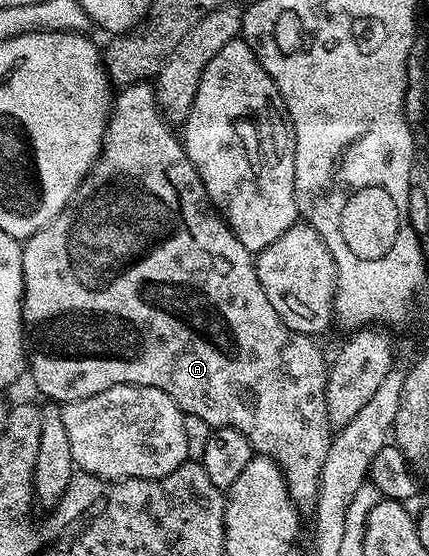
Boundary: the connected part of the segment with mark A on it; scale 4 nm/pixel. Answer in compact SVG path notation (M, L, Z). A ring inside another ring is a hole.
M152 83L124 85L116 93L109 113L109 126L105 129L105 143L101 146L101 154L94 162L93 168L75 190L69 205L51 223L43 226L43 230L31 234L29 239L21 244L25 287L21 299L21 325L25 331L28 375L33 375L33 384L46 396L46 401L56 402L61 406L70 404L72 400L91 398L111 386L120 384L138 384L163 390L163 394L173 399L186 416L203 418L203 422L207 422L210 429L239 430L243 438L251 442L256 455L270 456L279 466L297 511L302 514L312 513L319 494L319 474L323 474L323 462L327 458L331 439L325 397L329 377L327 356L325 360L314 337L291 330L291 326L287 326L287 322L283 322L283 318L275 314L275 306L267 302L267 294L263 294L263 286L257 277L254 253L245 249L243 242L235 238L229 225L221 219L220 212L213 207L209 195L205 193L205 187L195 166L187 158L184 143L179 139L178 133L176 136L173 132L176 132L174 125L165 119Z

